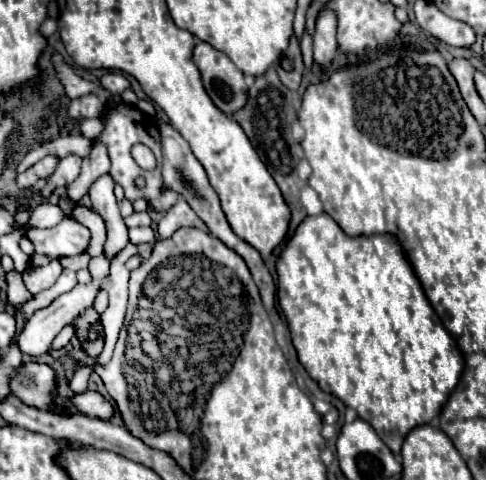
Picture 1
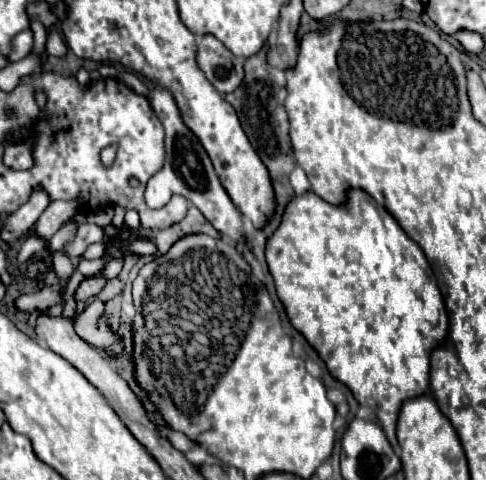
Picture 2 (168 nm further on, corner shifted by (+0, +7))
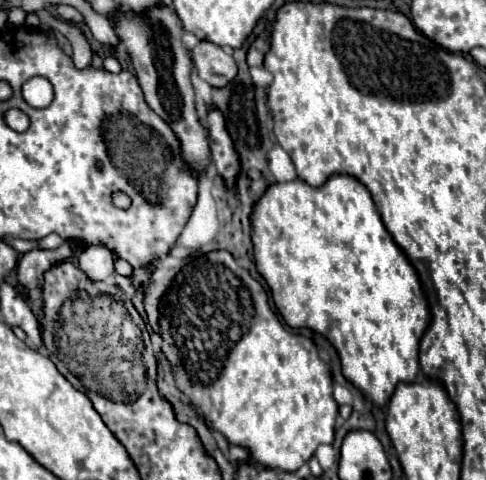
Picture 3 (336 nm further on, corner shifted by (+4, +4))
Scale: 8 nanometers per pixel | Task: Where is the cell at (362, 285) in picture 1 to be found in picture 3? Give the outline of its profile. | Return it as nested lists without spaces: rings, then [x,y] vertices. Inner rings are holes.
[[[332,175],[328,177],[328,181],[320,187],[312,187],[302,179],[294,179],[288,183],[272,183],[268,185],[268,189],[264,191],[264,195],[254,203],[252,209],[252,245],[254,245],[254,263],[258,273],[266,279],[270,291],[272,291],[272,299],[274,305],[278,309],[278,313],[282,315],[282,319],[290,325],[290,327],[308,327],[316,333],[322,333],[338,351],[340,361],[342,361],[342,373],[344,377],[356,385],[362,393],[366,393],[374,405],[386,405],[392,391],[396,389],[398,381],[414,381],[418,377],[420,365],[418,365],[418,343],[422,333],[428,327],[428,319],[430,319],[430,311],[428,311],[428,301],[424,299],[422,293],[422,285],[420,279],[414,271],[414,267],[410,265],[410,261],[406,259],[406,255],[402,253],[402,249],[394,243],[394,239],[390,237],[390,233],[386,231],[378,209],[372,201],[370,191],[352,175]]]

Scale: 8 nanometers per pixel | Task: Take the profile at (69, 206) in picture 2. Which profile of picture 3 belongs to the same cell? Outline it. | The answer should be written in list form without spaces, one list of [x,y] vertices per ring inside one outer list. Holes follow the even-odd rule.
[[[30,251],[22,255],[18,261],[18,283],[28,289],[30,295],[30,309],[34,313],[40,311],[40,279],[42,273],[52,267],[58,261],[66,261],[72,255],[72,251]]]

